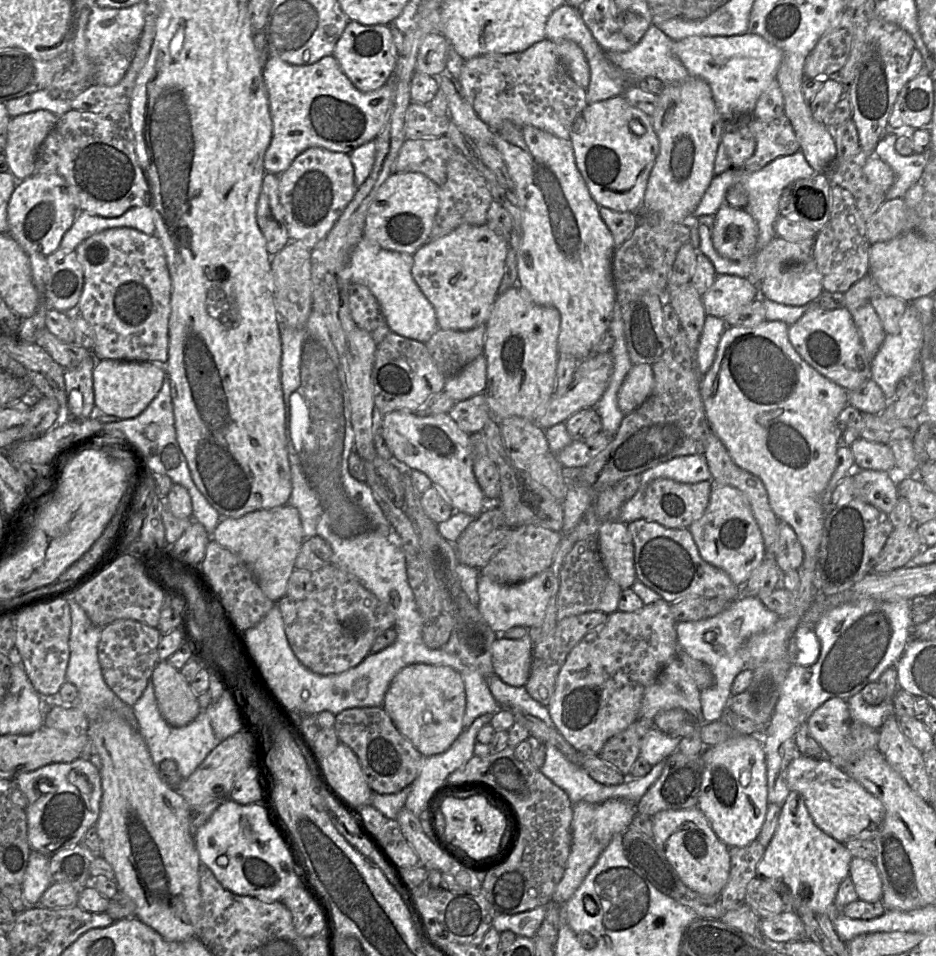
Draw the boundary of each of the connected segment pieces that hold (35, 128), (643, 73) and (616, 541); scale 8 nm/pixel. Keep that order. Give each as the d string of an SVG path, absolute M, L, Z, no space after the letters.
M37 110L10 119L4 155L8 171L19 181L35 173L37 151L57 121L58 117L48 110Z
M652 24L632 49L626 52L605 52L605 54L623 72L628 84L638 85L647 77L655 77L663 81L664 84L671 84L684 81L690 76L687 69L674 54L673 42L662 30Z
M608 521L597 532L599 551L609 577L622 590L631 588L636 580L634 545L627 524Z

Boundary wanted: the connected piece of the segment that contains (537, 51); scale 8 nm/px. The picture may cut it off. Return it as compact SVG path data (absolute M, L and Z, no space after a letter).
M547 38L522 52L486 54L465 60L458 81L468 103L491 130L498 130L504 121L510 121L517 125L532 125L570 140L573 122L588 104L586 89L570 77L559 58L556 43Z

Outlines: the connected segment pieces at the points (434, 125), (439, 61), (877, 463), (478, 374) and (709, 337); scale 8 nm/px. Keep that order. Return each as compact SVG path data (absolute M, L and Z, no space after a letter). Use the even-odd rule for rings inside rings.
M411 103L405 113L405 139L445 136L449 115L437 116L428 105Z
M439 32L428 34L419 46L415 72L438 77L446 70L446 61L450 46L451 44L443 34Z
M859 438L850 446L855 468L894 473L895 460L889 445Z
M479 355L461 371L445 380L444 392L455 402L483 393L487 383L487 360Z
M707 315L696 350L698 371L704 376L713 364L717 347L727 325L723 319Z

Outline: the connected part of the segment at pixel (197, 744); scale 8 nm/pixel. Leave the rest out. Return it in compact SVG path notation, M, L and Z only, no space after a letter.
M151 680L132 708L135 727L143 737L154 764L158 766L165 759L174 760L183 779L188 778L220 743L205 710L201 710L197 717L185 726L173 727L169 725L159 711Z

